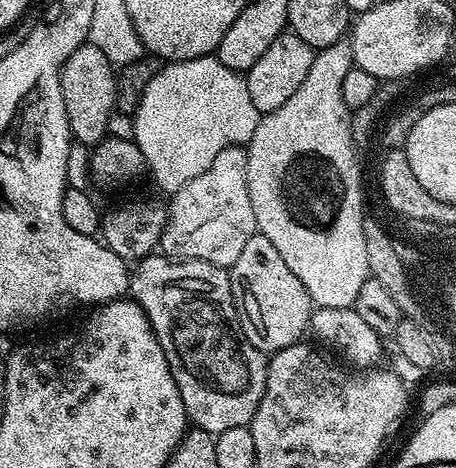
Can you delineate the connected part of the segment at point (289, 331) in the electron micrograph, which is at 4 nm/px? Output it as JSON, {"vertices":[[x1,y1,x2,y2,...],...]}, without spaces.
{"vertices":[[257,233,246,241,238,261,232,263,230,278,233,292,244,290,244,307,250,314,256,315,256,323,264,334,264,339,255,340,259,351,275,353,305,338,304,330,305,333,309,330,314,304,302,281,294,277,294,269,282,261,282,253,274,249,265,235]]}

